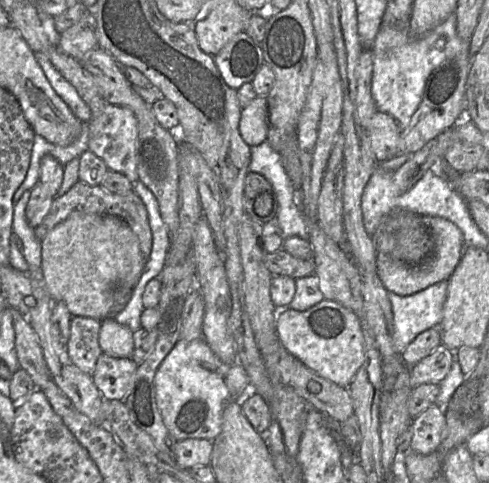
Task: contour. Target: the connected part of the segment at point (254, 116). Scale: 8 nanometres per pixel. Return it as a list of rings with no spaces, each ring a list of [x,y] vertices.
[[[256,97],[241,109],[239,131],[242,139],[250,147],[267,140],[267,101],[266,97]]]

